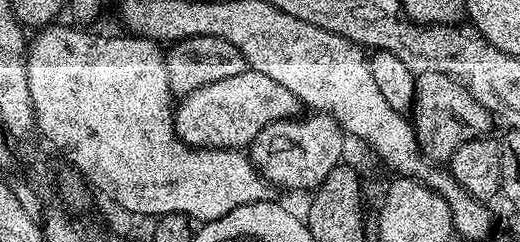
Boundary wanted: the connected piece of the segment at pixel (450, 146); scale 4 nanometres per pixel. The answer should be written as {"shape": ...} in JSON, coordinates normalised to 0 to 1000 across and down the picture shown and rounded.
{"shape":[[[846,298],[804,302],[798,335],[794,508],[806,620],[829,669],[865,669],[894,587],[935,566],[944,529],[946,467],[910,405],[885,331]]]}

